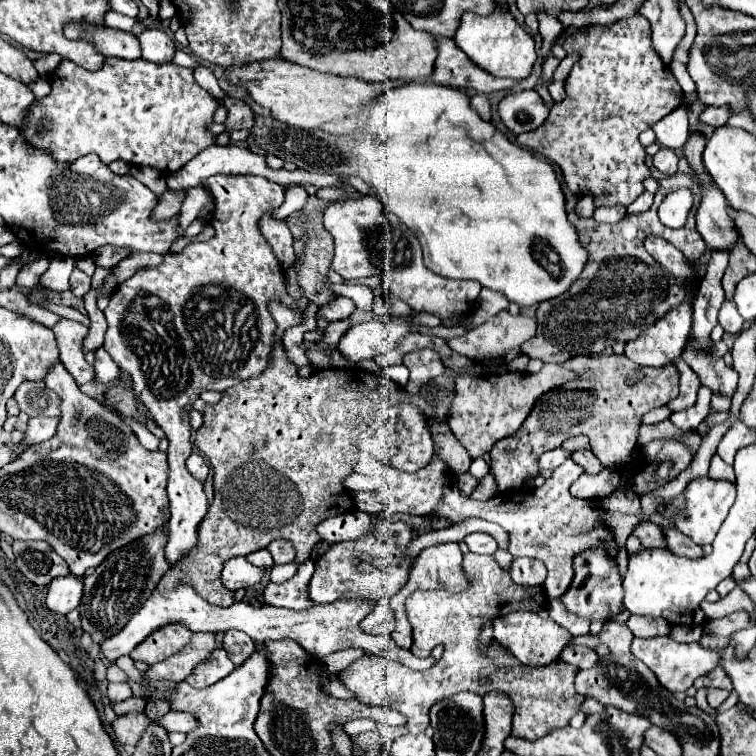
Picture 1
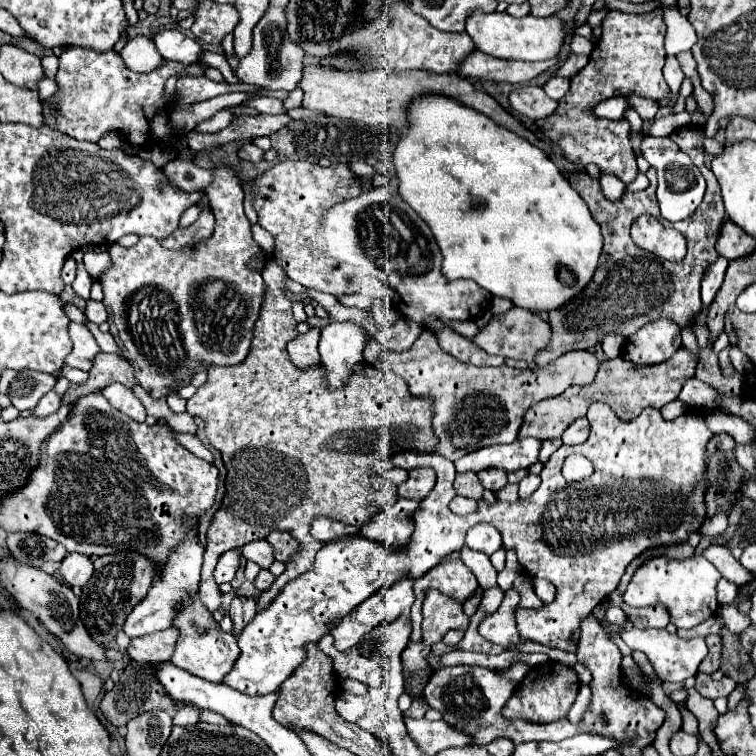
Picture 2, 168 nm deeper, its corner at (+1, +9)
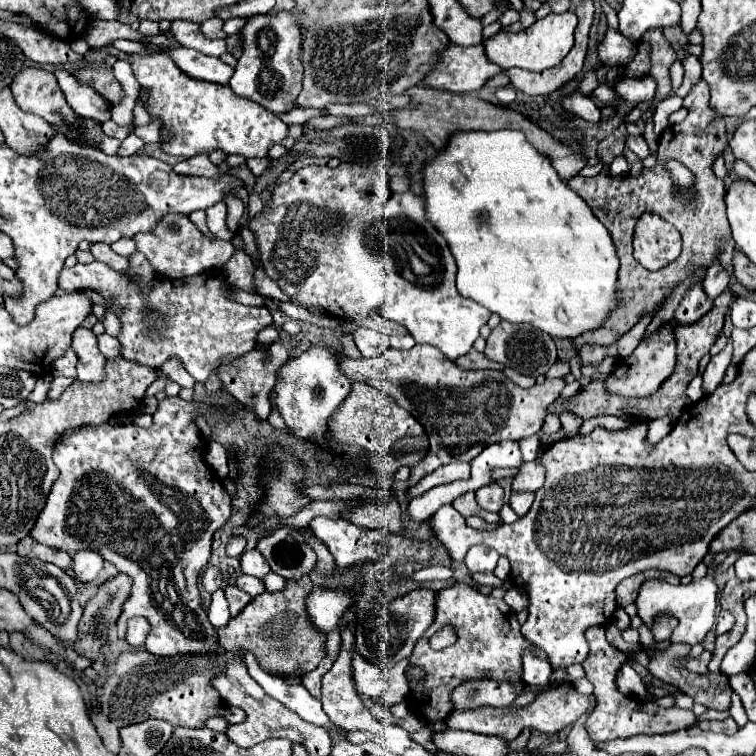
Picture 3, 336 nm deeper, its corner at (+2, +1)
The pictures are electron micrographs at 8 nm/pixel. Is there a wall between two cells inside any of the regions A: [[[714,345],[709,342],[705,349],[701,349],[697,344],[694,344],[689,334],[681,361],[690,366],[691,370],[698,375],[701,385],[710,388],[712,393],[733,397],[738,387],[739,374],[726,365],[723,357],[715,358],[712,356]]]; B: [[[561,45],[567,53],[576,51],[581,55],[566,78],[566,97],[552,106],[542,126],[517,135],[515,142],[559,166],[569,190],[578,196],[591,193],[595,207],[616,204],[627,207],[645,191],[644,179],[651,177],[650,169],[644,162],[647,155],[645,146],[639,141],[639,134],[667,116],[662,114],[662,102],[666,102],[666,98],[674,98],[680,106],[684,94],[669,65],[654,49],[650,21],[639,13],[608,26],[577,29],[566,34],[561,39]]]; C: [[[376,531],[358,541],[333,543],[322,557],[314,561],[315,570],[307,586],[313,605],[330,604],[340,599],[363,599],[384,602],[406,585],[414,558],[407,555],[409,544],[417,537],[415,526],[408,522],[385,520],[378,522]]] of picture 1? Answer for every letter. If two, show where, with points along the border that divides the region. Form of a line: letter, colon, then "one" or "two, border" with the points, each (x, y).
A: one
B: one
C: one

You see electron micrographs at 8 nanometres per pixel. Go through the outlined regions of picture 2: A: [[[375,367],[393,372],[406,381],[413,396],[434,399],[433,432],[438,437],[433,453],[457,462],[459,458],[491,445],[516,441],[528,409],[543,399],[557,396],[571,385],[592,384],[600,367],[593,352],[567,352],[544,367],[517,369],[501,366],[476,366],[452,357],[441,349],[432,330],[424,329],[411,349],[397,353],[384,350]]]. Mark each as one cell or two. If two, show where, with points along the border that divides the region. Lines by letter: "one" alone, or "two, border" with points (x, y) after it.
A: one

